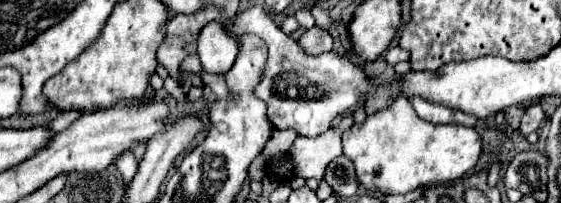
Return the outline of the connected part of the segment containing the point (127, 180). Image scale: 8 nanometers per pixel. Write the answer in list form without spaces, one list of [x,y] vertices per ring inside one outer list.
[[[124,153],[124,157],[120,157],[120,161],[116,161],[116,167],[122,173],[124,185],[130,185],[134,175],[136,175],[136,171],[138,171],[138,161],[134,159],[134,155],[132,153]]]

